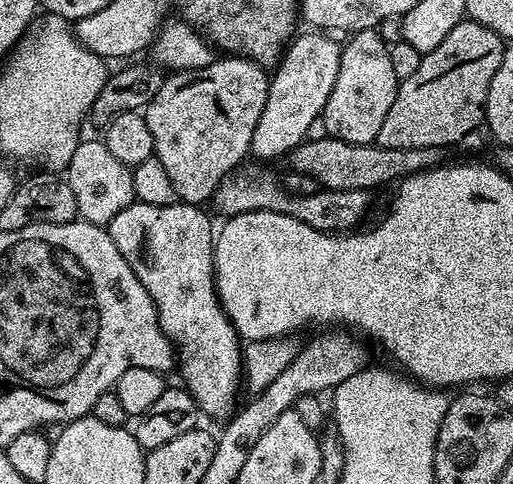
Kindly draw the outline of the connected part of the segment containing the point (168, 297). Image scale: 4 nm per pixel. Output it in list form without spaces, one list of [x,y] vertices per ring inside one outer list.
[[[134,202],[128,204],[107,226],[109,237],[119,246],[119,254],[127,258],[127,266],[135,270],[135,276],[151,294],[157,307],[157,317],[166,338],[173,343],[179,353],[179,368],[184,387],[195,398],[198,409],[209,416],[228,418],[238,407],[237,391],[243,388],[241,354],[243,341],[237,335],[235,326],[223,310],[221,299],[217,296],[217,279],[213,277],[213,245],[215,243],[215,224],[209,221],[204,207],[196,204],[178,202],[167,206],[151,206]]]

